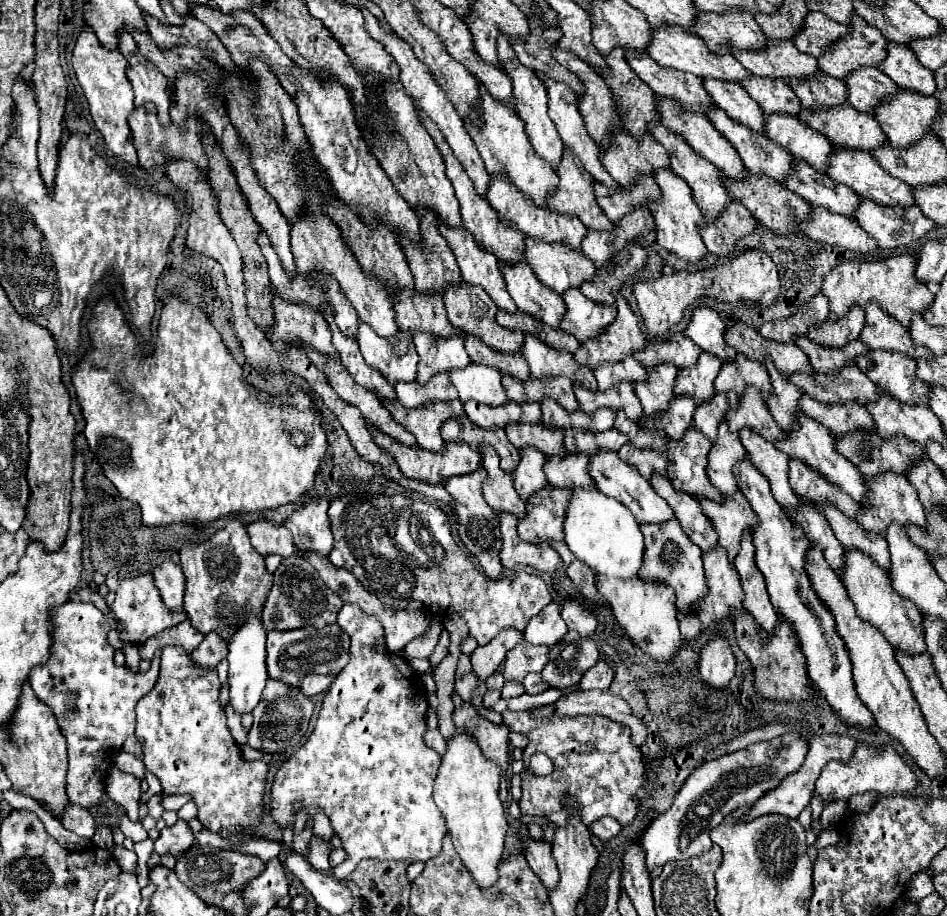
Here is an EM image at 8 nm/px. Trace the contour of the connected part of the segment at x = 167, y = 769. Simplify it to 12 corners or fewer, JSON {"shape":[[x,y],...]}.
{"shape":[[164,647],[136,705],[144,765],[214,833],[262,815],[216,671]]}

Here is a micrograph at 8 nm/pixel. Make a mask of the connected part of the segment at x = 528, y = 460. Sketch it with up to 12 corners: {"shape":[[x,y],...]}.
{"shape":[[520,449],[514,487],[522,501],[548,487],[536,449]]}

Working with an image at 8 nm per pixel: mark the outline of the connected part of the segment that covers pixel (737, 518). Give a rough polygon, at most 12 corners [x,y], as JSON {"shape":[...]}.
{"shape":[[740,493],[724,503],[700,499],[734,563],[742,533],[760,523]]}

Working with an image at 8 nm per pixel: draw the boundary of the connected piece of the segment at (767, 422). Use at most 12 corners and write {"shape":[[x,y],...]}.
{"shape":[[748,387],[740,407],[728,413],[732,431],[748,427],[772,443],[786,433]]}

